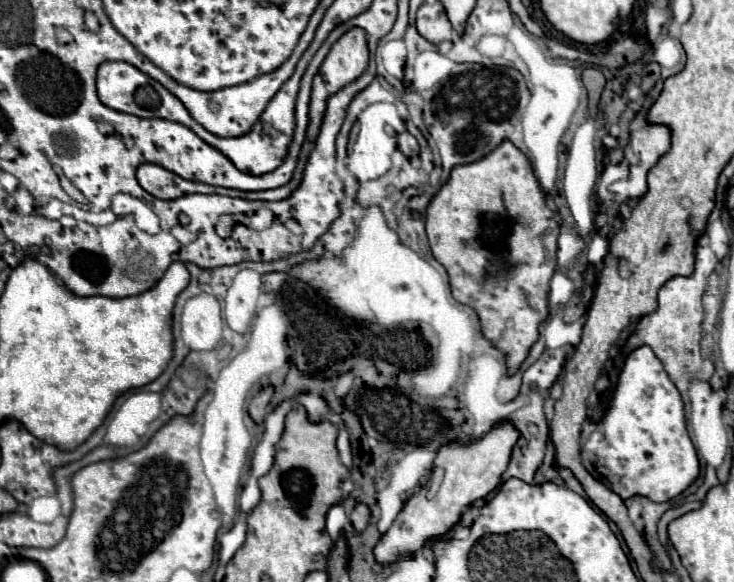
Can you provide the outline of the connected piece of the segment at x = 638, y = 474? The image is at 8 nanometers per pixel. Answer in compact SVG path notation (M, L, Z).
M649 346L627 356L599 430L581 442L581 460L623 500L645 496L651 502L669 502L697 480L699 458L685 428L681 396Z

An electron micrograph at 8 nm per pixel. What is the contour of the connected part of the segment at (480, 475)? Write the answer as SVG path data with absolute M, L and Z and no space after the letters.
M499 420L485 436L477 442L449 442L439 448L435 466L445 468L445 478L437 494L429 496L429 480L421 486L419 494L407 500L399 512L393 526L383 534L381 542L375 546L375 558L381 566L397 562L405 552L415 554L427 540L443 536L451 526L457 524L461 512L475 500L489 496L501 482L501 474L507 470L513 446L519 440L519 430L509 420Z

